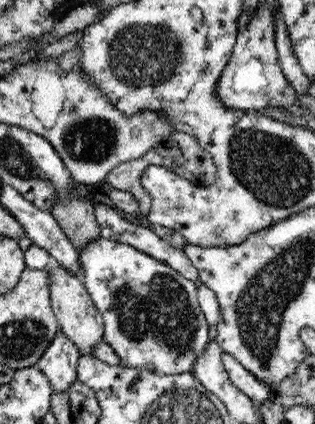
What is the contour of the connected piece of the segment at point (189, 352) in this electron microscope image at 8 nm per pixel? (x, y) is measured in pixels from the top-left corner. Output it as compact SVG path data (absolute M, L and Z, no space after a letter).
M102 237L93 240L91 243L88 243L86 248L80 249L78 253L83 268L83 284L85 285L87 292L90 294L94 305L98 308L98 310L100 310L104 320L105 342L109 344L109 347L112 347L112 350L114 350L118 356L120 356L121 365L124 367L140 368L164 375L176 375L176 373L192 374L192 369L194 369L194 363L196 363L198 355L202 355L204 350L206 350L208 343L211 343L209 337L208 320L206 320L206 316L200 307L197 298L196 284L184 278L182 275L180 275L180 273L178 273L178 271L168 267L168 265L164 264L163 262L154 259L154 257L151 257L151 255L135 249L130 245L117 243Z

